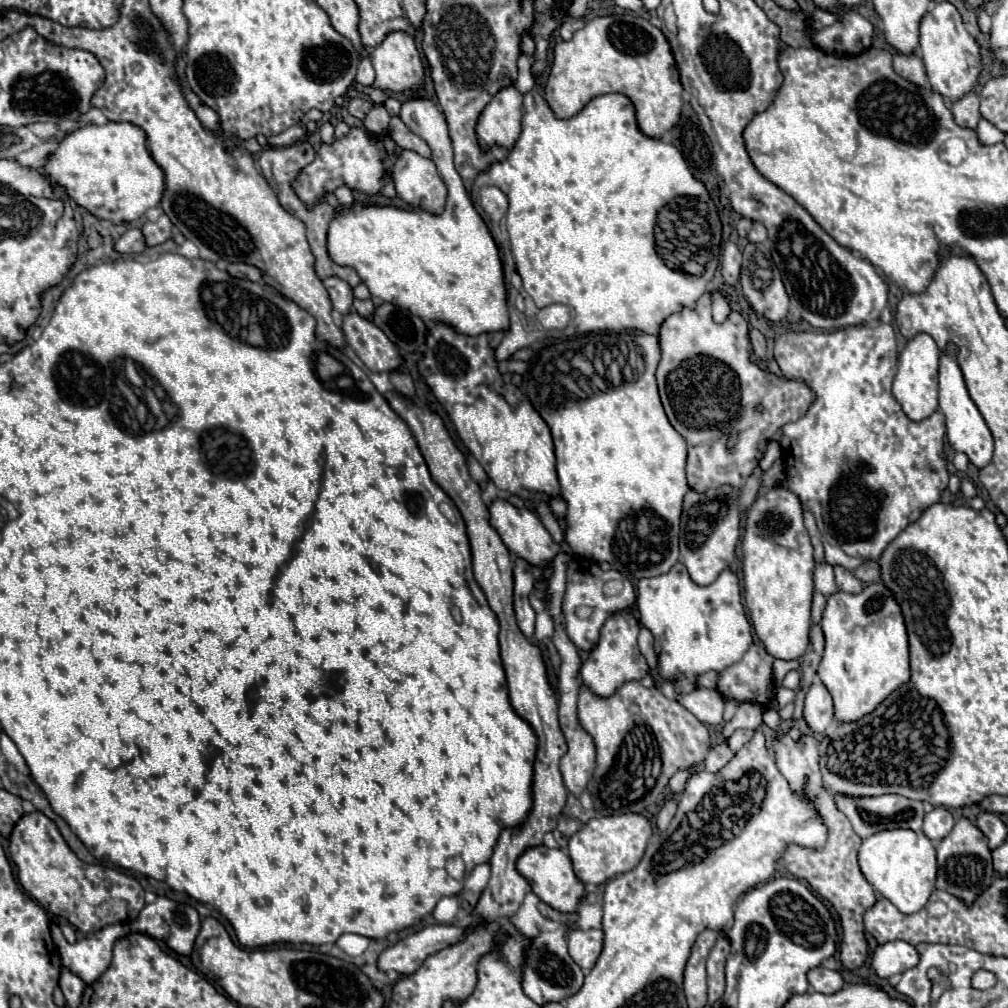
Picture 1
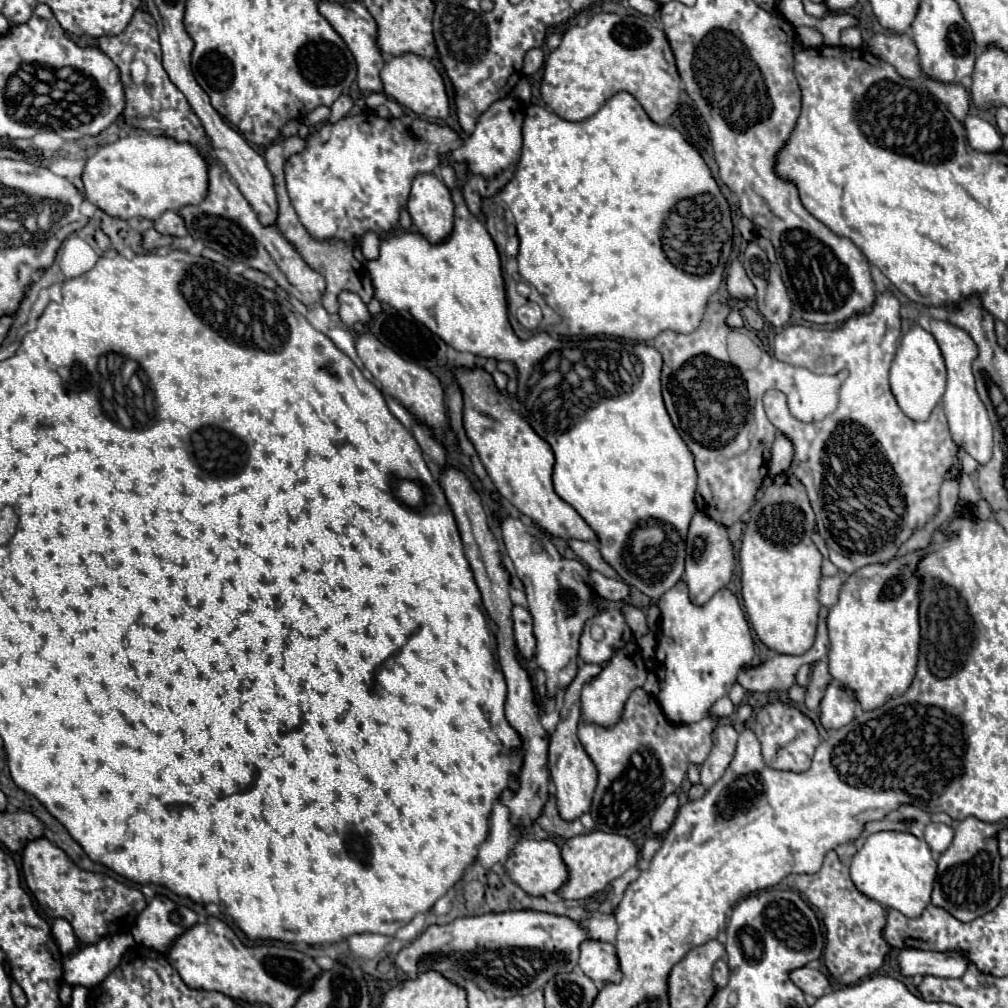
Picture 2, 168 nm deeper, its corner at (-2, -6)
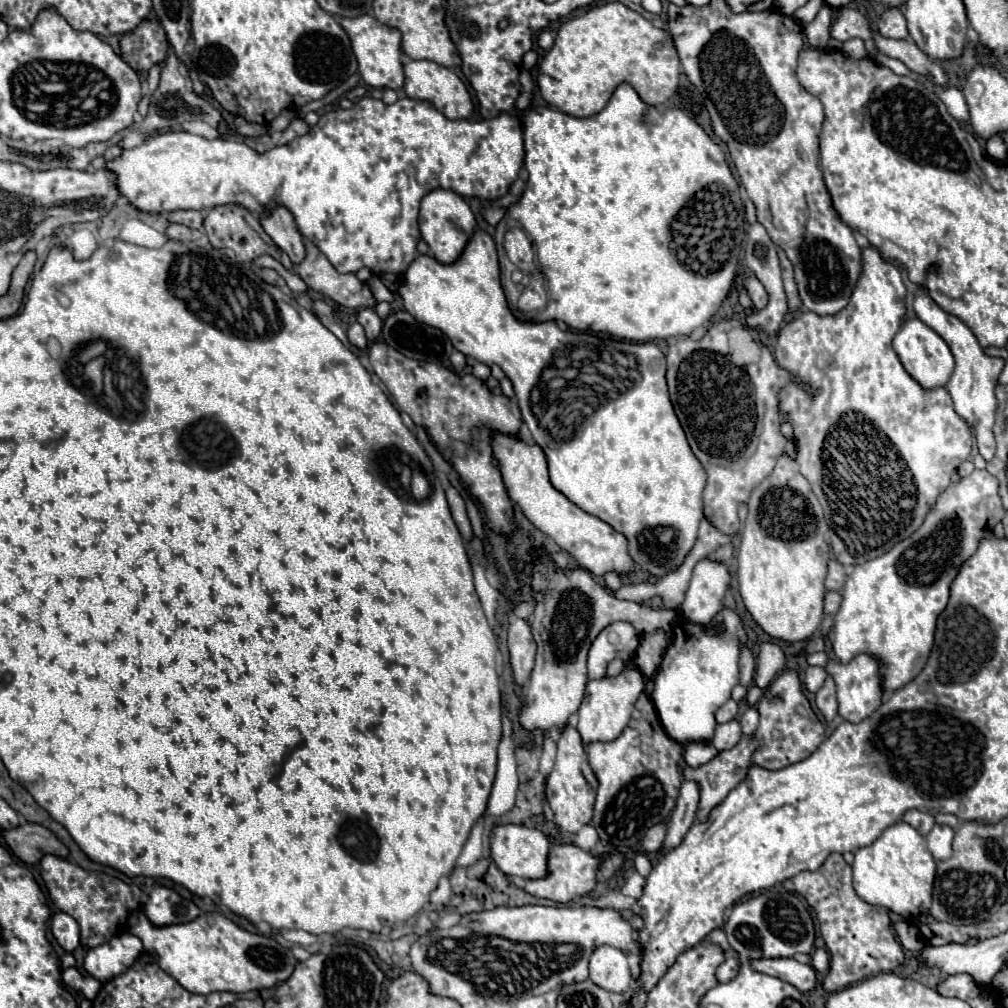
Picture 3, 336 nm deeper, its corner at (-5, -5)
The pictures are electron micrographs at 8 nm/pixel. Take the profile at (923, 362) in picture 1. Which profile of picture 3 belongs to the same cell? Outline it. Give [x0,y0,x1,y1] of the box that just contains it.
[893,318,955,390]

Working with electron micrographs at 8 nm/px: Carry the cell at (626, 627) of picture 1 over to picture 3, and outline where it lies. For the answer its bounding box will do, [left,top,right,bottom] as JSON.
[577,664,645,742]

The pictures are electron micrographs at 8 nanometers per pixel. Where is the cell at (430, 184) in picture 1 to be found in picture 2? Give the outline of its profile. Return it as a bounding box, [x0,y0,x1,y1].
[408,173,454,243]

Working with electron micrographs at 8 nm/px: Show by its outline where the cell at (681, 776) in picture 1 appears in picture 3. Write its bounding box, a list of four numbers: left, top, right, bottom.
[643,822,667,854]

